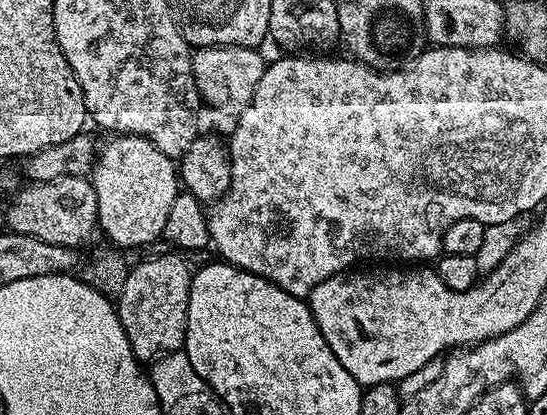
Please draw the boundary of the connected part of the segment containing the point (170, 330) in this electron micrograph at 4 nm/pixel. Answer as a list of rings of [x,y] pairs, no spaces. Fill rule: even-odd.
[[[183,255],[153,256],[133,267],[115,301],[116,313],[137,360],[155,362],[184,346],[193,269]]]

